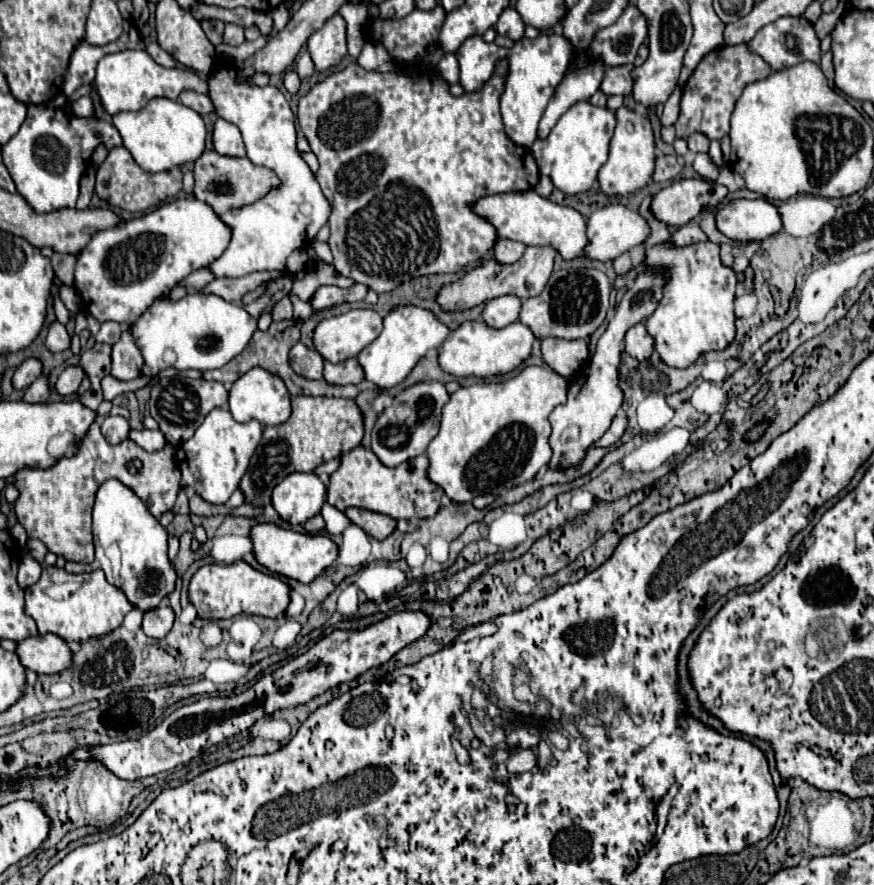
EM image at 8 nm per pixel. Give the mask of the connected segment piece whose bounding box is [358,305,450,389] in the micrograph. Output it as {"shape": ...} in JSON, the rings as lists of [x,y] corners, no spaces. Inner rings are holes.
{"shape":[[[398,305],[384,317],[382,333],[360,351],[358,361],[368,381],[372,381],[378,389],[388,389],[398,385],[420,357],[424,357],[430,349],[438,349],[448,333],[450,329],[440,323],[432,311],[418,305]]]}

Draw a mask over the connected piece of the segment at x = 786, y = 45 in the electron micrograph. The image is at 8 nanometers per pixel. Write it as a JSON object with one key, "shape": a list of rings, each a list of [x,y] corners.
{"shape":[[[780,17],[778,21],[762,27],[748,47],[762,55],[762,59],[766,59],[772,69],[786,69],[800,61],[820,61],[820,39],[816,37],[812,23],[804,17]]]}

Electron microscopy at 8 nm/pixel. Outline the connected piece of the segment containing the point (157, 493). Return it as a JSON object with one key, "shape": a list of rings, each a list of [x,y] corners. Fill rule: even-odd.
{"shape":[[[94,421],[86,435],[78,443],[78,451],[72,457],[60,457],[52,467],[24,467],[16,473],[16,487],[20,497],[14,505],[18,523],[26,529],[28,537],[40,539],[48,551],[64,555],[70,561],[92,563],[92,503],[98,485],[106,479],[118,479],[126,483],[160,519],[162,513],[170,511],[176,503],[180,485],[180,469],[176,465],[176,449],[166,445],[160,451],[148,453],[134,441],[124,439],[118,445],[110,445],[100,433],[100,425]]]}

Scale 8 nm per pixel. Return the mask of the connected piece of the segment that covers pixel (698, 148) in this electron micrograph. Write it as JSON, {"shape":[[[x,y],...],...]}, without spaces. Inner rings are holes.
{"shape":[[[694,133],[687,139],[689,151],[693,153],[707,153],[710,145],[710,139],[702,133]]]}

